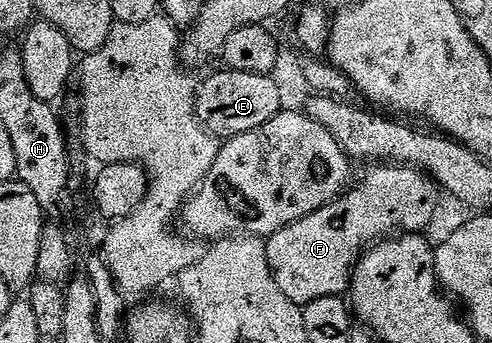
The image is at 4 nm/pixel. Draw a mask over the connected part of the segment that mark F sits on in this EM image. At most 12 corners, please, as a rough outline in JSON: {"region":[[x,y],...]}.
{"region":[[377,165],[268,236],[293,303],[341,297],[370,245],[421,233],[439,188]]}

